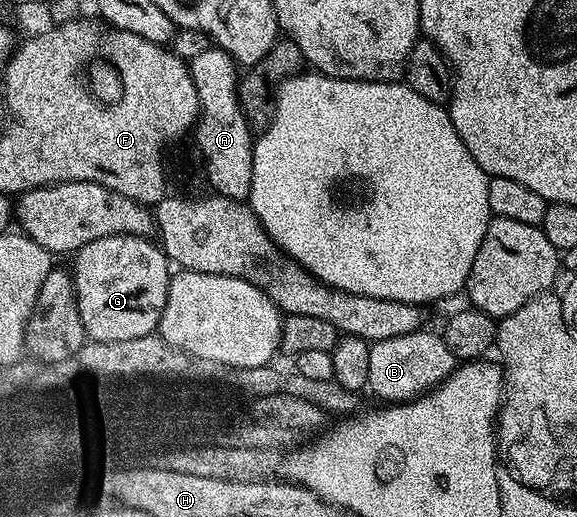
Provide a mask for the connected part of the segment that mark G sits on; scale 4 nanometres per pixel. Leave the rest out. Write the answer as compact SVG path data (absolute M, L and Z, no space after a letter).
M133 234L102 236L102 240L94 240L76 251L71 262L70 273L76 289L78 312L82 316L85 335L91 341L138 340L138 336L157 333L162 308L166 308L170 263L155 241Z

